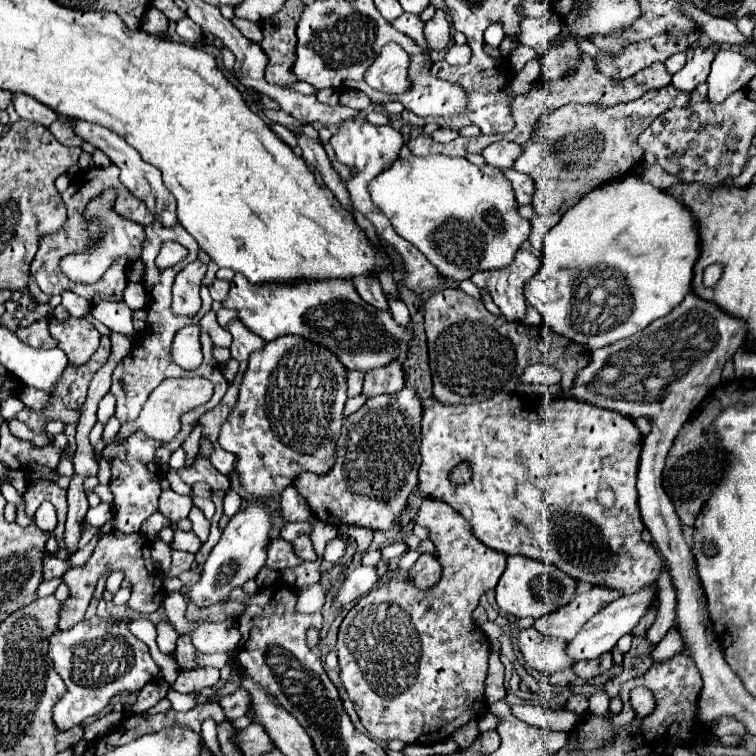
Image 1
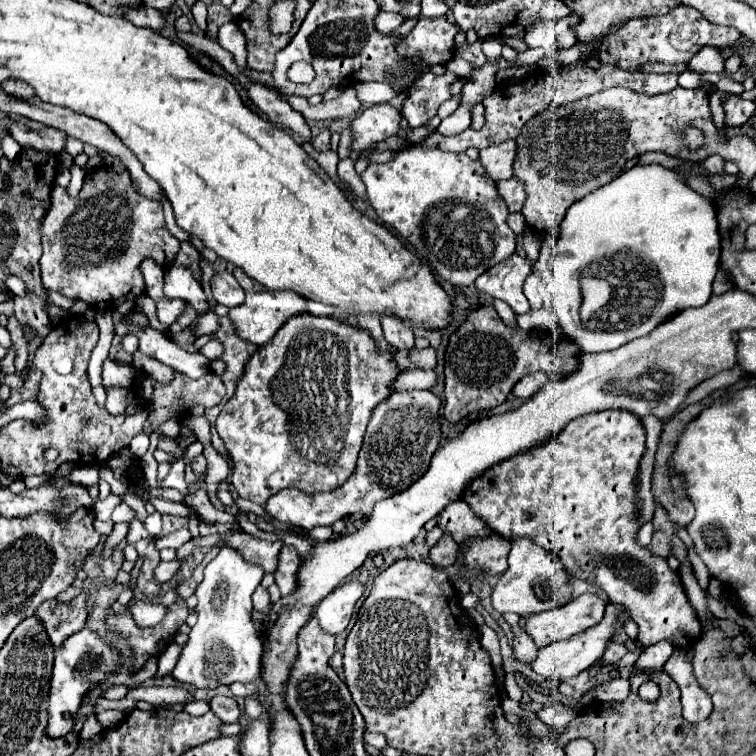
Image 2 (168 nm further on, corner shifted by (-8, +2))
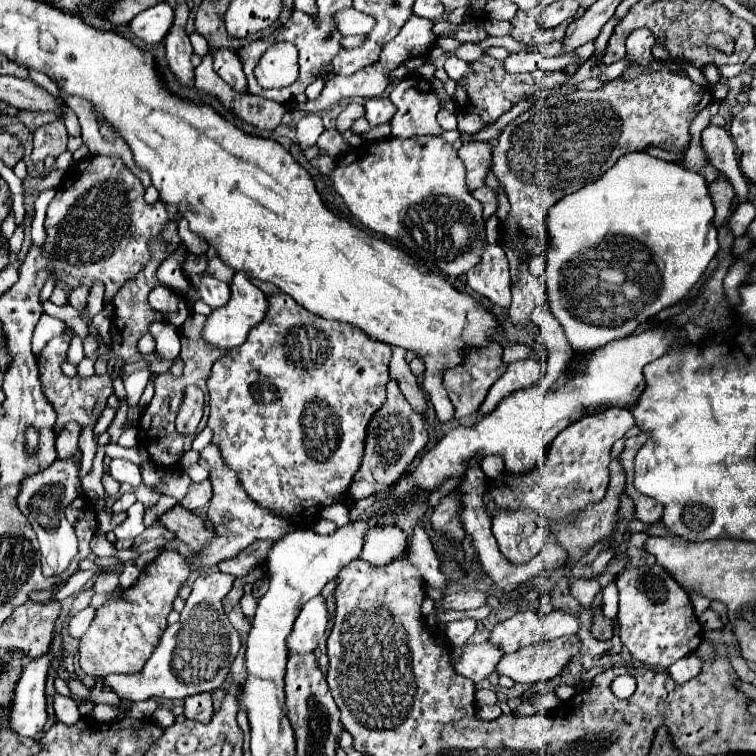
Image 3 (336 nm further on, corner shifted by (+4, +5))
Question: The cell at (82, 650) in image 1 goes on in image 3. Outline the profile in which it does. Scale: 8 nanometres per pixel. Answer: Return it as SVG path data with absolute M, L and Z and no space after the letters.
M44 653L24 667L16 697L12 703L12 729L22 737L36 737L48 719L46 713L46 677L52 653Z

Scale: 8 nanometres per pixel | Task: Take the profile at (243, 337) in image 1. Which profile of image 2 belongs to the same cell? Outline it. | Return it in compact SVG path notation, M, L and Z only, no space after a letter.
M220 316L220 328L212 332L212 338L218 340L224 346L222 362L226 364L226 370L220 376L222 382L224 382L224 386L226 386L224 400L232 398L232 394L236 390L236 384L242 378L242 372L244 372L244 366L246 366L248 358L256 352L254 344L240 340L232 330L234 328L230 324L230 318L228 316Z

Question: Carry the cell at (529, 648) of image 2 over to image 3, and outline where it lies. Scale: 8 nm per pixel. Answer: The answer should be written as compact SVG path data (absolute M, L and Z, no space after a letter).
M482 643L482 645L452 645L452 661L456 665L456 673L472 679L474 683L484 681L490 673L496 671L496 665L504 657L504 651L496 643Z

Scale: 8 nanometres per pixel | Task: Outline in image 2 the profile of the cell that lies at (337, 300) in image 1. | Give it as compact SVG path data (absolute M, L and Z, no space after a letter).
M234 268L234 278L238 280L238 284L244 288L246 292L246 300L242 306L236 306L228 312L232 324L234 324L234 330L236 330L236 336L240 336L242 340L246 342L252 342L256 346L262 346L266 344L268 340L272 340L272 336L276 334L276 330L294 314L300 314L304 312L302 308L306 308L306 298L298 296L296 292L272 292L268 288L264 288L262 284L256 284L256 280L252 280L250 276L246 276L240 268Z

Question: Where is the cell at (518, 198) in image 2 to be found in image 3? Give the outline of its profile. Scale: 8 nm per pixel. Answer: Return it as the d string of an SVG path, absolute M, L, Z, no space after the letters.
M480 187L480 189L476 189L472 195L482 203L482 207L484 207L482 213L484 213L486 219L496 213L496 209L498 209L498 193L496 193L494 189L490 189L490 187Z

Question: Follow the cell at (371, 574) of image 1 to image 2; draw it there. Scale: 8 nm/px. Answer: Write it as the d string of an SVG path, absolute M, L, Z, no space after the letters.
M350 580L344 586L336 588L316 606L316 618L320 628L330 636L338 636L346 630L356 600L362 596L364 584L360 580Z

